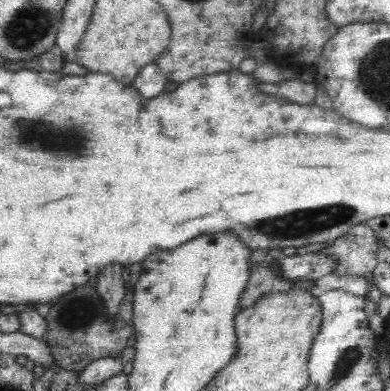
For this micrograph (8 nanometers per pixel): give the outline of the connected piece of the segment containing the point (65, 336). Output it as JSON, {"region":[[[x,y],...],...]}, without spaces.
{"region":[[[93,286],[81,287],[60,296],[45,310],[48,330],[44,341],[52,353],[53,369],[85,371],[89,364],[105,357],[117,358],[134,328],[117,314],[110,314],[104,298]]]}

